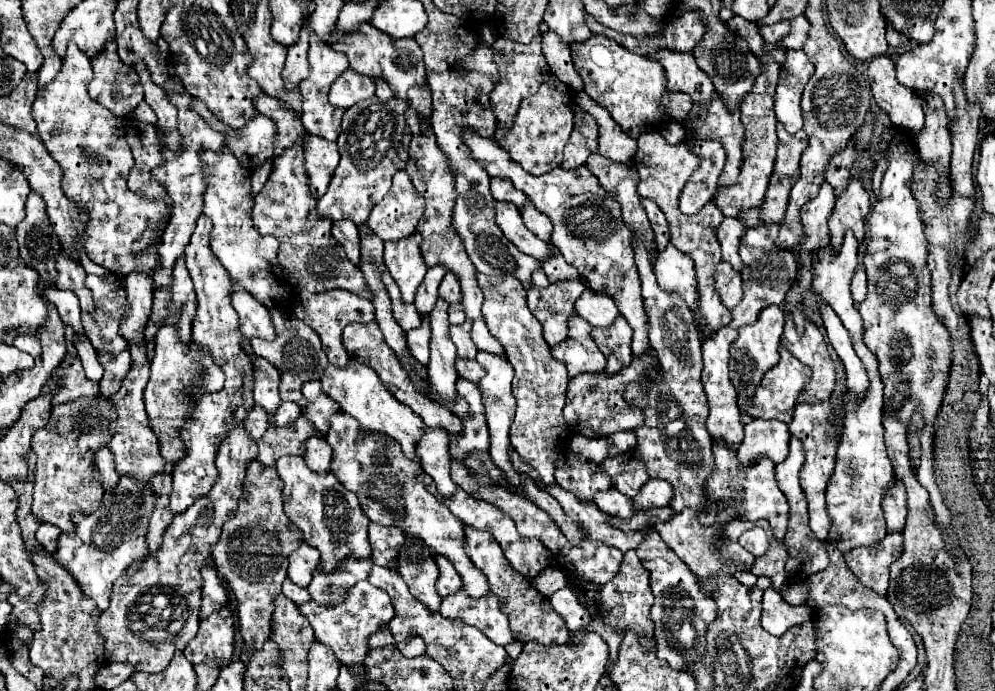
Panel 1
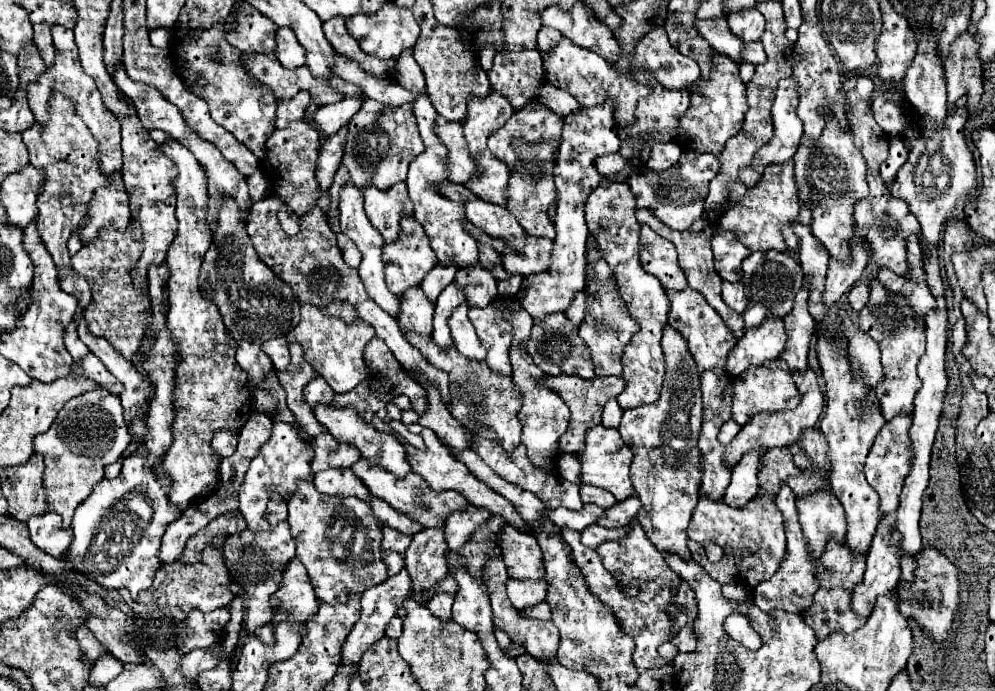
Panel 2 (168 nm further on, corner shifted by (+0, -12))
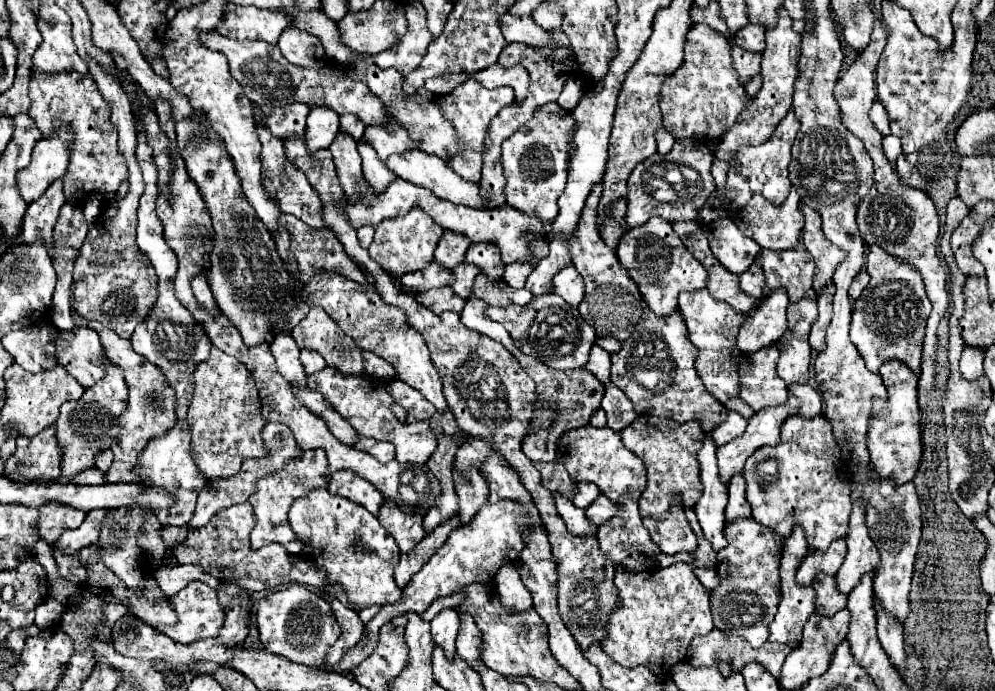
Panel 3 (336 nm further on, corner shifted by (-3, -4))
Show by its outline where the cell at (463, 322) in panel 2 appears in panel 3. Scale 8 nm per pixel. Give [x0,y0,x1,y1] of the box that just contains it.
[416,288,466,314]

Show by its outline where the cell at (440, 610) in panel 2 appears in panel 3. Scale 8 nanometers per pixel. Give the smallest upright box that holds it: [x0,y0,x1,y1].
[432,608,458,658]

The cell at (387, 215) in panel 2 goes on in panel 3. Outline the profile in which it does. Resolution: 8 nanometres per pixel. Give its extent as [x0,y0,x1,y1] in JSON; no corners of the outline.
[358,140,396,194]

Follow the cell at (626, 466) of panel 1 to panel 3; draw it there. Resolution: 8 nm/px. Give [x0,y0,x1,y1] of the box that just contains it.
[572,482,600,510]

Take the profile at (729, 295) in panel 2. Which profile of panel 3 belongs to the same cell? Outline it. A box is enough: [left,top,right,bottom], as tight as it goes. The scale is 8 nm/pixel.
[740,264,762,298]

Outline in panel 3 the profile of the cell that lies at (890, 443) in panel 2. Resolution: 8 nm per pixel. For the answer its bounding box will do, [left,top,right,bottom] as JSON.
[868,362,922,486]

